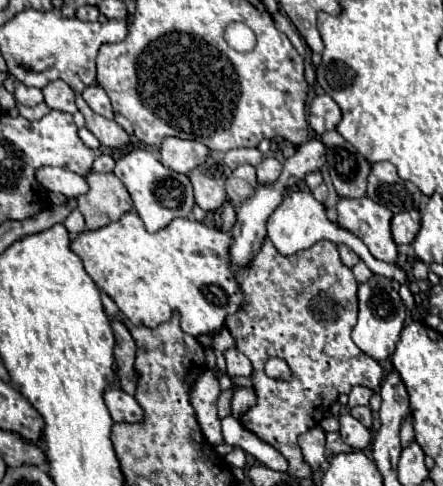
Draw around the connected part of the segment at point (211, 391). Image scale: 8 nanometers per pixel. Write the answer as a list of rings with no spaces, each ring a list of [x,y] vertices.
[[[205,370],[201,374],[201,378],[197,378],[197,382],[193,384],[193,394],[191,394],[191,402],[193,402],[193,408],[197,412],[199,426],[205,434],[205,438],[213,446],[225,444],[223,436],[221,436],[221,420],[217,416],[219,392],[221,392],[221,388],[219,388],[219,380],[215,378],[215,372]]]

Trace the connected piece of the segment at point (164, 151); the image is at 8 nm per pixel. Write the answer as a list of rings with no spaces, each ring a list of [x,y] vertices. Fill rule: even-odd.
[[[173,136],[165,138],[159,148],[161,164],[165,168],[177,170],[181,174],[187,174],[189,170],[199,166],[207,154],[209,154],[209,150],[205,146],[201,146],[201,142],[181,140],[181,138],[173,138]]]

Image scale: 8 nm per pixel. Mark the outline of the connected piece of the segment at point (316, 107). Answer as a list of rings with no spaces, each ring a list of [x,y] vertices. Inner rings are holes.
[[[329,94],[315,96],[309,104],[309,124],[317,134],[325,134],[329,130],[337,128],[337,122],[341,120],[341,108]]]

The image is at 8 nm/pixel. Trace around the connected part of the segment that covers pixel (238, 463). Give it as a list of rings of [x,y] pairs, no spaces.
[[[234,447],[234,449],[225,456],[225,460],[227,460],[231,466],[235,466],[235,468],[243,468],[243,466],[245,466],[245,452],[238,447]]]

